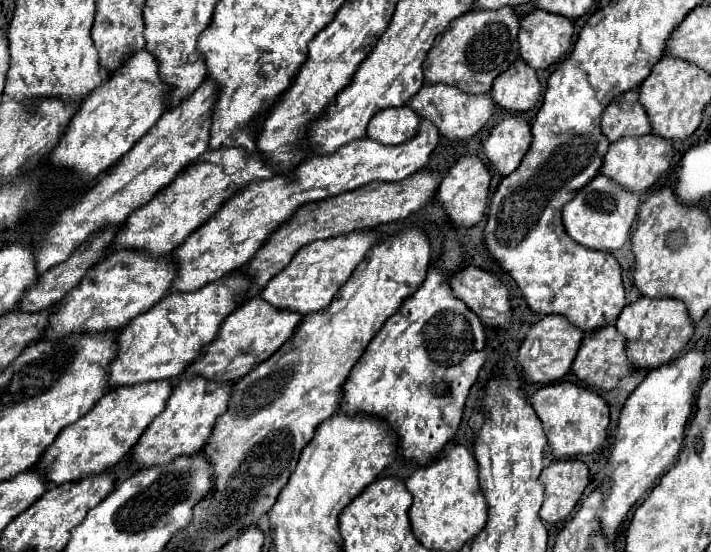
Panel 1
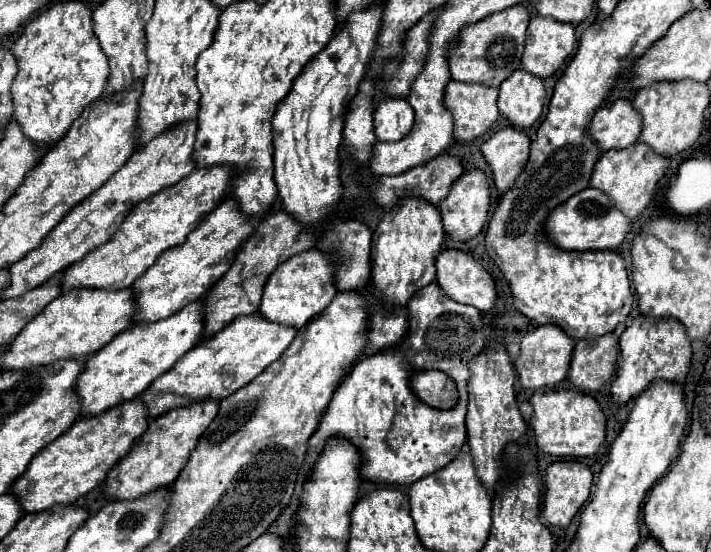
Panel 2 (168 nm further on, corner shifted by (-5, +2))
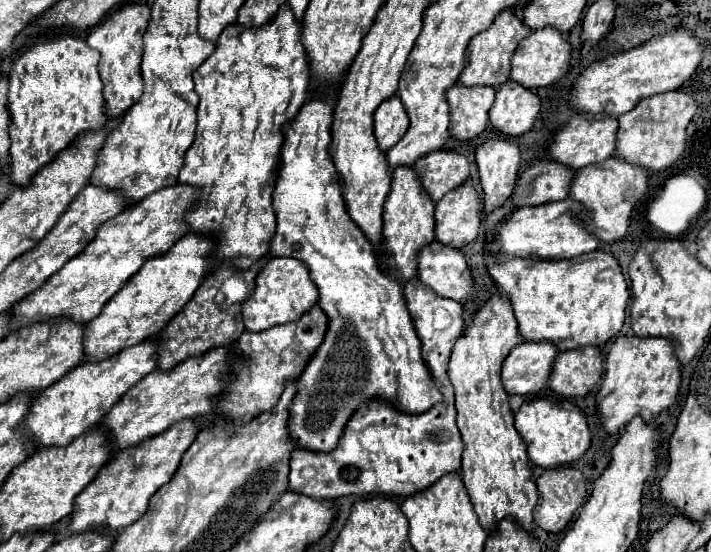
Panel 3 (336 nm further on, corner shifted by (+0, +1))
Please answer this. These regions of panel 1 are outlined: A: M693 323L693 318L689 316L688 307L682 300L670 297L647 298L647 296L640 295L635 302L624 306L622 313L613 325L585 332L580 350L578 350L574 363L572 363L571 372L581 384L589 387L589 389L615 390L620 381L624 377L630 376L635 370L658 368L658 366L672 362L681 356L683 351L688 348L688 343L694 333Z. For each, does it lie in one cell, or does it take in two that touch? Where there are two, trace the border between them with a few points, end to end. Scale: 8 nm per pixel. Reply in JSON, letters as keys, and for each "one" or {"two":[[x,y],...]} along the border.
{"A":{"two":[[615,324],[617,330],[625,338],[626,355],[636,369]]}}

